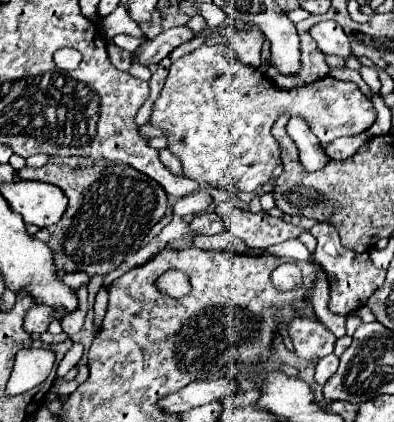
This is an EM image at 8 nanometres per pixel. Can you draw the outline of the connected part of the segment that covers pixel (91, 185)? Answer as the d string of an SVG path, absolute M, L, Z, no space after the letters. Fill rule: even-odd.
M45 164L41 168L21 168L19 178L49 182L59 186L69 198L63 218L39 230L35 236L53 248L57 270L87 272L89 276L113 272L127 254L141 246L147 232L163 218L167 210L165 190L149 176L125 164L71 168L67 164Z

